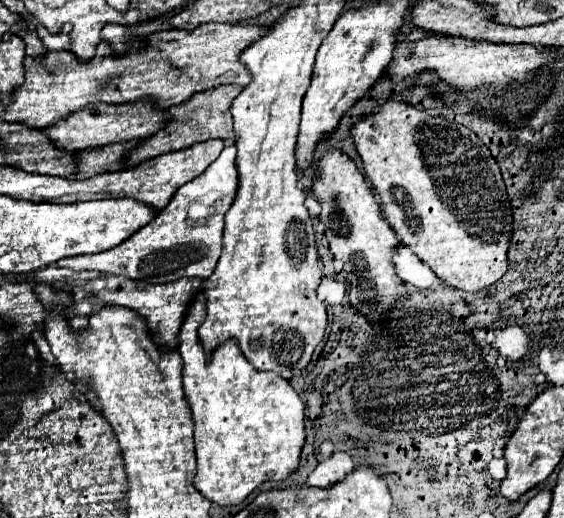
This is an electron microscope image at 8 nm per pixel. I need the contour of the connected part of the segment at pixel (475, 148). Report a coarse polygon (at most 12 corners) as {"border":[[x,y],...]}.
{"border":[[386,101],[352,137],[438,279],[504,277],[512,205],[468,127]]}

